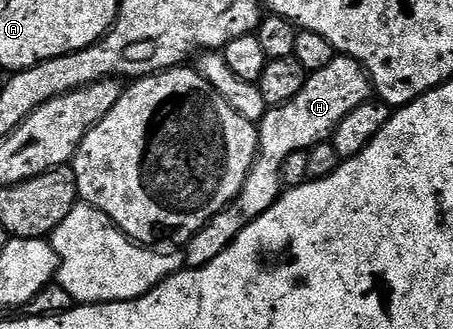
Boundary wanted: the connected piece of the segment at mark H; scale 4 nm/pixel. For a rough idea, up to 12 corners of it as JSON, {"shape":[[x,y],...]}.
{"shape":[[337,54],[257,125],[243,190],[183,245],[215,262],[283,191],[283,162],[326,143],[370,98],[358,60]]}

